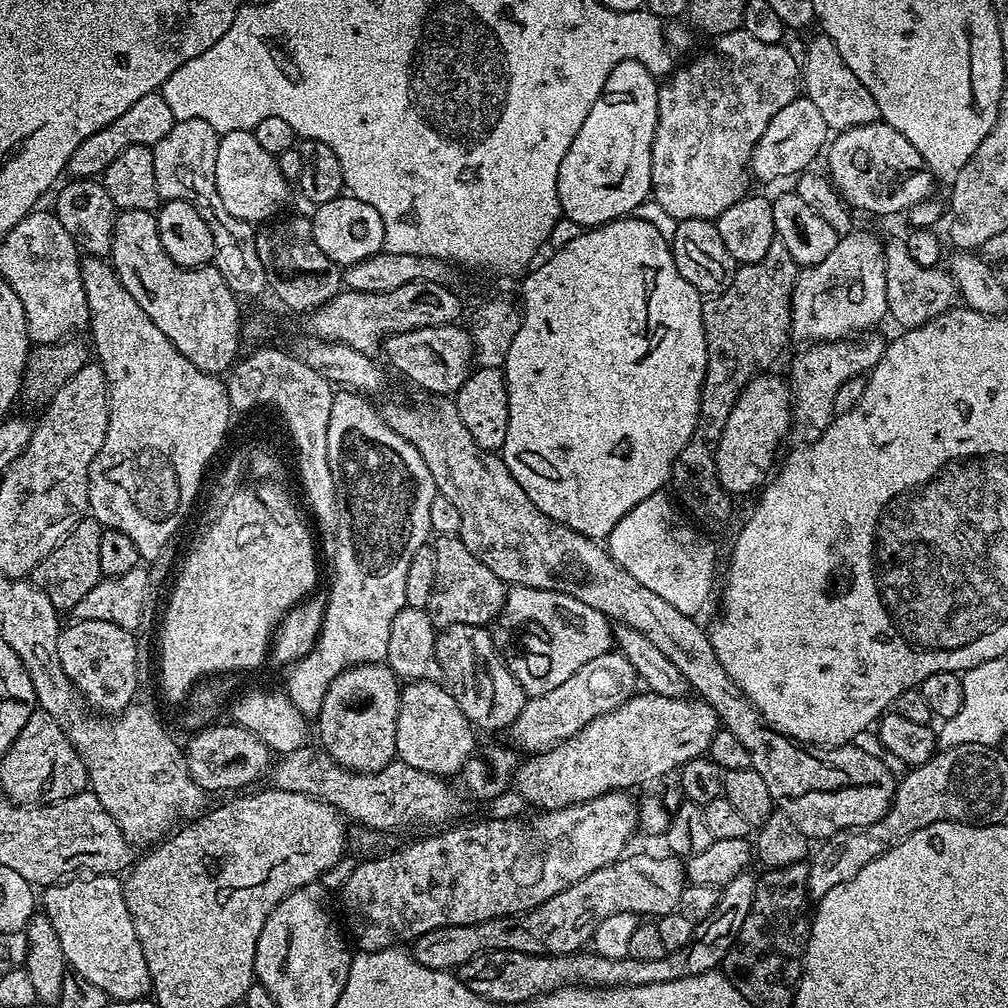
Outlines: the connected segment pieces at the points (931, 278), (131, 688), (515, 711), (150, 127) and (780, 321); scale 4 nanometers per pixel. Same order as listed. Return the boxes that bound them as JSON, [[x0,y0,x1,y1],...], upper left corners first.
[[884,239,958,329],[58,620,140,714],[435,623,528,729],[66,91,176,180],[702,240,802,397]]

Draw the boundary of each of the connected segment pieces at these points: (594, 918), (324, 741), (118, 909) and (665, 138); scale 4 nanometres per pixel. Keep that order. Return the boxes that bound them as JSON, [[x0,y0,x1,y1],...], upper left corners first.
[[411,852,686,972],[316,663,400,772],[43,874,151,1000],[650,30,802,222]]

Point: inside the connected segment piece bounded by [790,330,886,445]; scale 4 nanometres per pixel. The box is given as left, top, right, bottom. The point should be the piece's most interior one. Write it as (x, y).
(819, 371)

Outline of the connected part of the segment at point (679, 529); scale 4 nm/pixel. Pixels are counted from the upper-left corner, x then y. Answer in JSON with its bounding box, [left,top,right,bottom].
[606,491,716,617]

